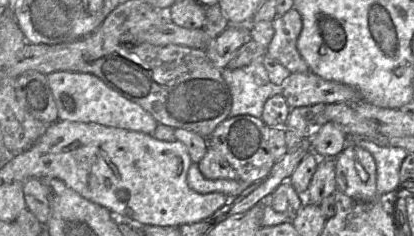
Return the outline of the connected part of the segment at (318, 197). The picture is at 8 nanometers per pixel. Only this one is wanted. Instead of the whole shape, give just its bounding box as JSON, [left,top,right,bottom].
[305,158,337,206]

